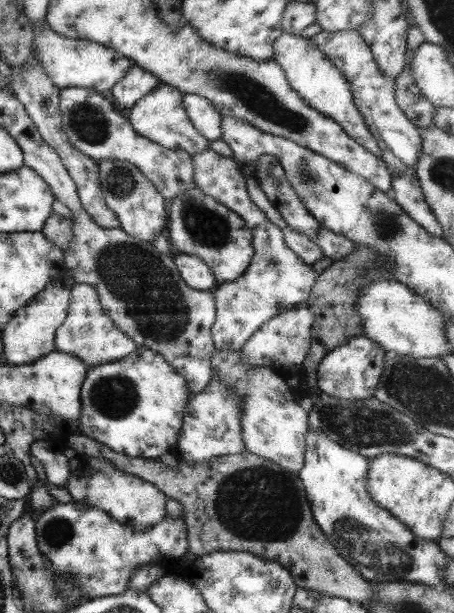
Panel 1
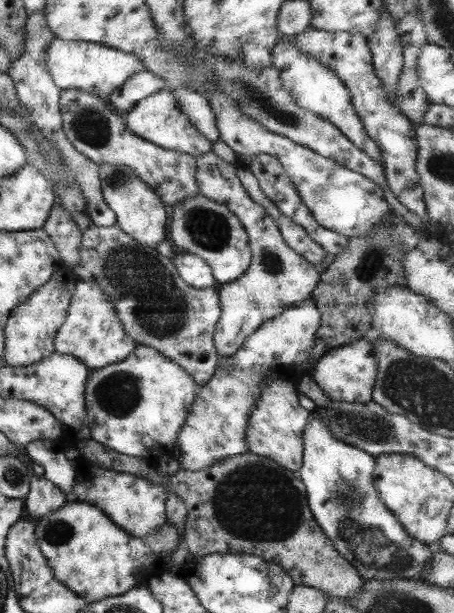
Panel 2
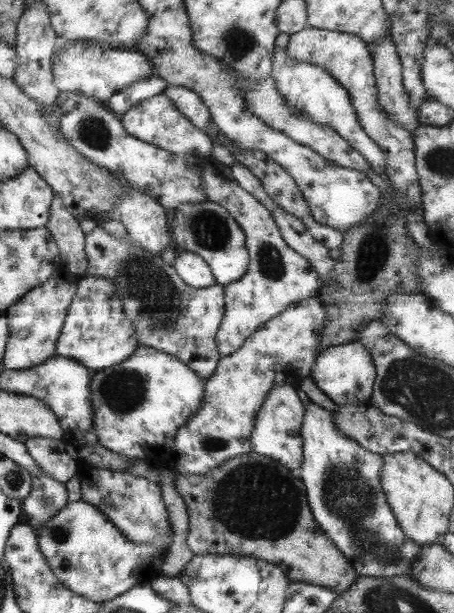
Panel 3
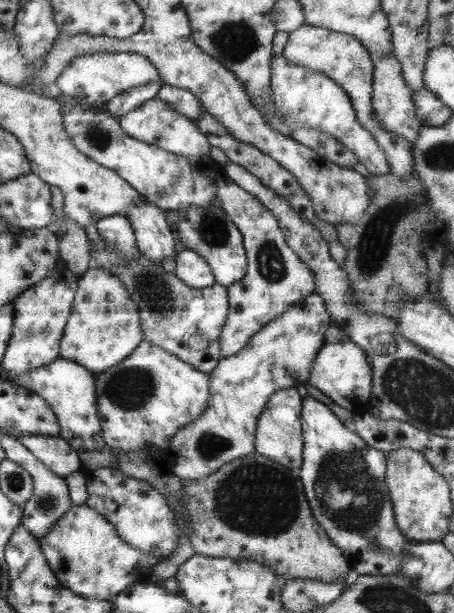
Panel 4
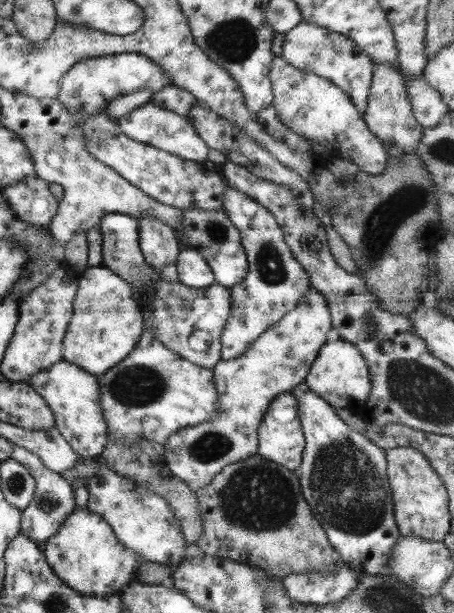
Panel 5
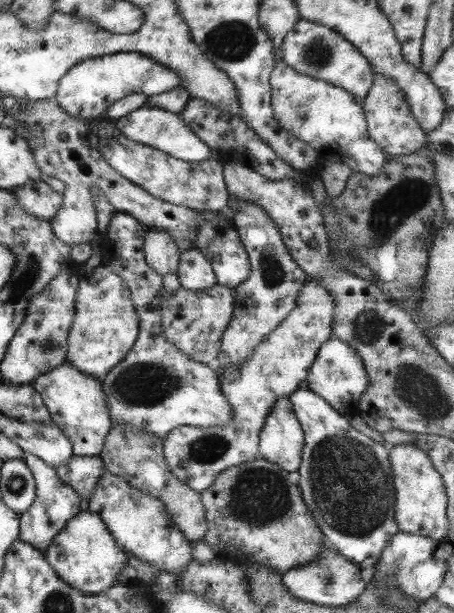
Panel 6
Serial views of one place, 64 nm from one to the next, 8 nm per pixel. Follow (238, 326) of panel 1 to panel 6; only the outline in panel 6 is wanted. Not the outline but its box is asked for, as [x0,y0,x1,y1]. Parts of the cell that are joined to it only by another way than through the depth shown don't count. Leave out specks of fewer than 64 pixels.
[213,195,306,369]

